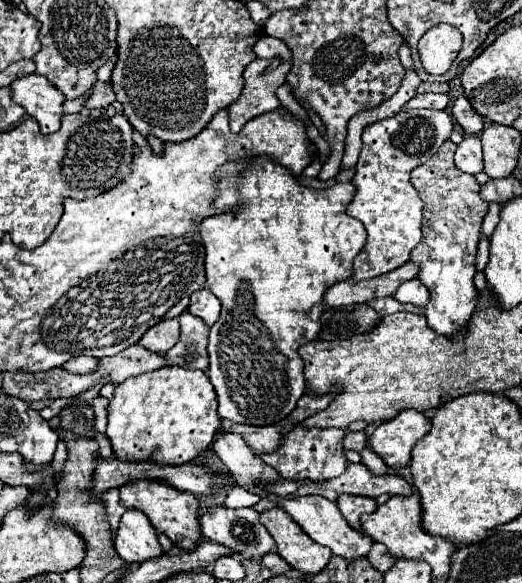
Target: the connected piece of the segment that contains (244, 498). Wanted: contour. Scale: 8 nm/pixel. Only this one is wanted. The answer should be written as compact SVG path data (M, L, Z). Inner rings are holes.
M234 487L228 495L226 495L226 501L224 505L230 507L230 509L236 509L236 507L254 507L262 497L258 497L256 493L250 493L242 487Z

